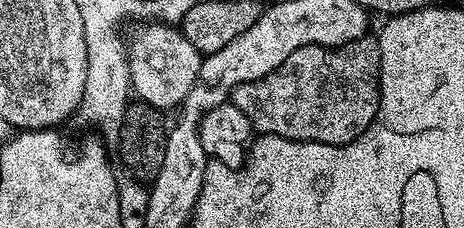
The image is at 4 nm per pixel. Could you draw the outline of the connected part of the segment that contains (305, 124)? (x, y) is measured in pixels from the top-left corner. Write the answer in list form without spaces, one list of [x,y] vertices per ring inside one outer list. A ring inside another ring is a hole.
[[[366,36],[342,46],[304,46],[279,68],[259,80],[239,84],[233,89],[233,105],[251,120],[258,135],[274,134],[296,142],[320,142],[323,146],[346,146],[375,120],[381,103],[381,53],[376,37]]]

